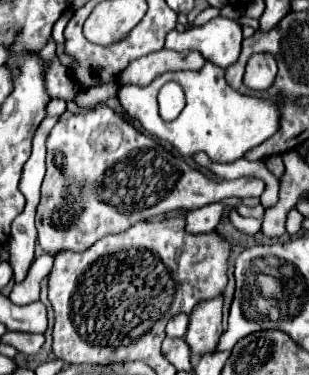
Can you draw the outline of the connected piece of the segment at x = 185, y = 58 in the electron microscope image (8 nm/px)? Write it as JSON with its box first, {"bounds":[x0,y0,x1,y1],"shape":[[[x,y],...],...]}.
{"bounds":[116,49,204,89],"shape":[[[160,49],[154,55],[144,55],[142,59],[136,59],[134,63],[130,63],[130,67],[126,67],[126,71],[122,71],[122,75],[118,75],[116,83],[118,89],[124,85],[148,85],[150,81],[154,81],[158,75],[166,73],[166,71],[178,71],[178,69],[198,69],[204,65],[204,57],[198,51],[168,51],[168,49]]]}

